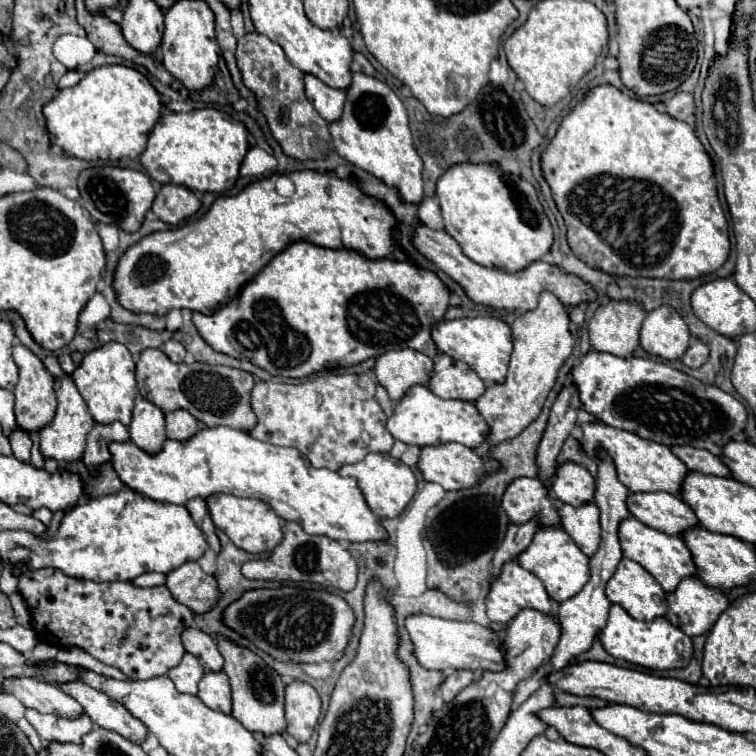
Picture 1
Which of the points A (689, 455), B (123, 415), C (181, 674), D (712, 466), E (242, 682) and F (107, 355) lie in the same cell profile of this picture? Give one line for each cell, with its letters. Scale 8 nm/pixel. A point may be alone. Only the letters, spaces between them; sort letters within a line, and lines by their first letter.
A D
B F
C
E

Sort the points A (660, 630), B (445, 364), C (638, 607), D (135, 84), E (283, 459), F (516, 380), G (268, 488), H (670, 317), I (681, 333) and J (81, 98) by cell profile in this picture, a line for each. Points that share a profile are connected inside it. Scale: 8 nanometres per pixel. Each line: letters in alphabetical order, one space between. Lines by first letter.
A
B
C
D J
E G
F
H I

